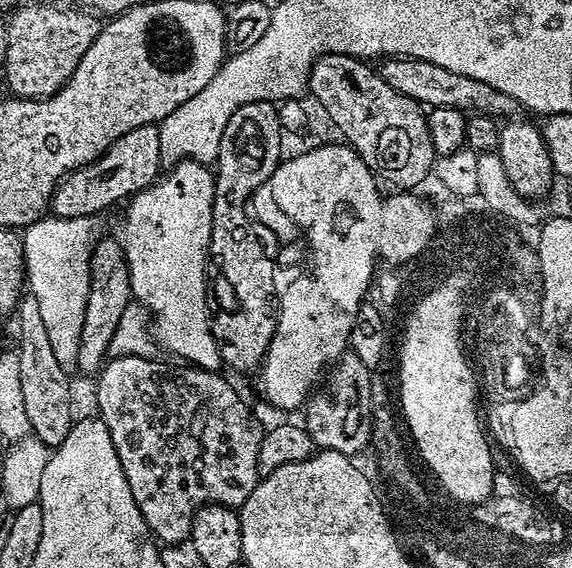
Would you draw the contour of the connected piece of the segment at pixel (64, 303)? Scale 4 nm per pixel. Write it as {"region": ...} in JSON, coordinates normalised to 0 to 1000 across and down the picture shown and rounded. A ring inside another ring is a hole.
{"region":[[[82,377],[56,396],[44,400],[38,408],[42,426],[42,475],[45,481],[45,507],[54,521],[66,525],[66,553],[73,553],[73,569],[80,574],[80,583],[87,593],[87,611],[94,614],[94,623],[101,630],[101,637],[108,637],[114,644],[131,643],[133,625],[136,623],[138,590],[143,588],[145,553],[152,539],[152,521],[157,518],[159,504],[159,451],[164,424],[170,421],[168,410],[170,389],[163,382],[105,382],[93,377]]]}

